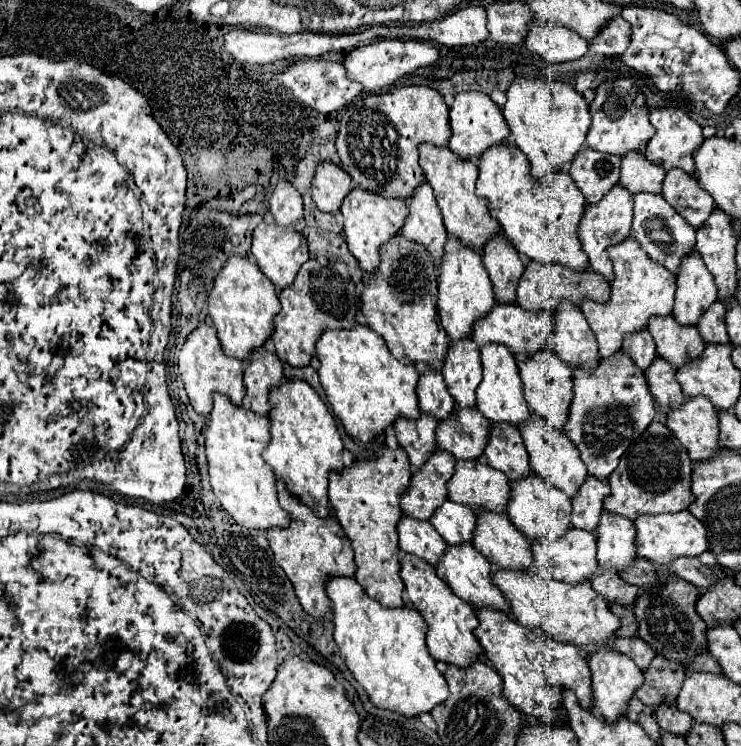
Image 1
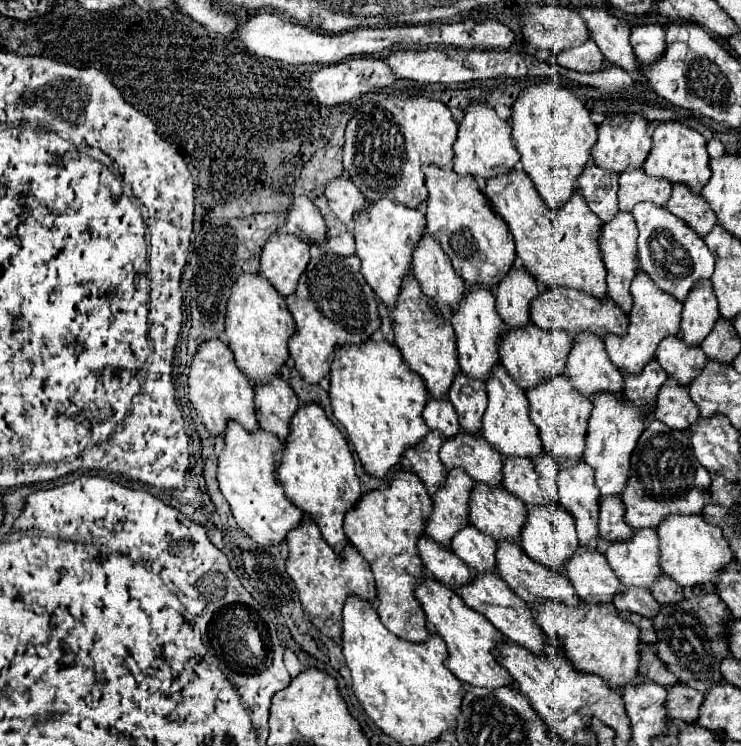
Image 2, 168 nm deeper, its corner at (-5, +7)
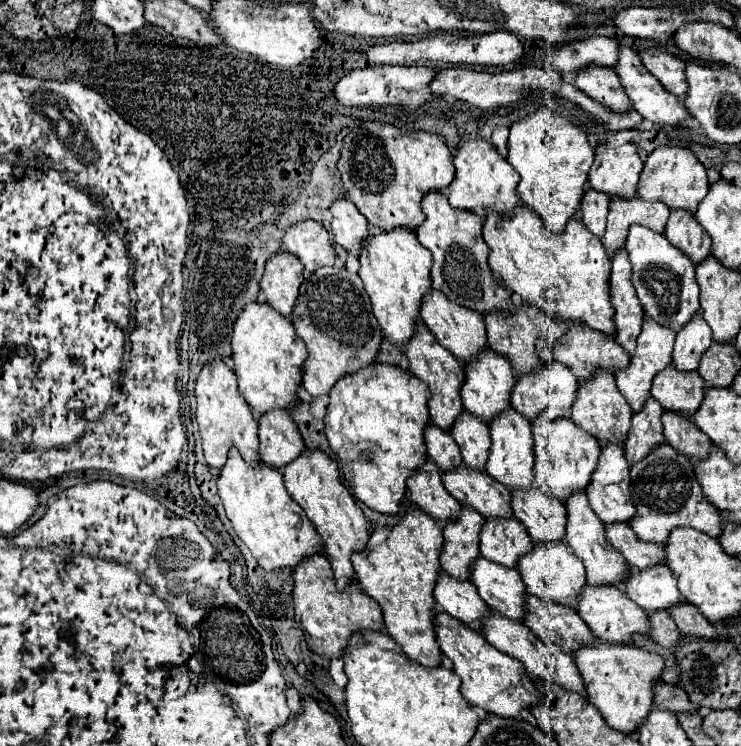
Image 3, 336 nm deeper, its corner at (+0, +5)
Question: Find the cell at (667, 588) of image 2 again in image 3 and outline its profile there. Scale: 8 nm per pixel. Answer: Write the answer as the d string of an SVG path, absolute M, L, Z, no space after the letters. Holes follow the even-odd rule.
M683 602L679 608L671 608L671 612L667 612L671 616L671 620L675 620L677 628L683 634L691 634L691 636L703 636L703 638L715 638L717 630L711 622L707 622L707 618L689 602Z

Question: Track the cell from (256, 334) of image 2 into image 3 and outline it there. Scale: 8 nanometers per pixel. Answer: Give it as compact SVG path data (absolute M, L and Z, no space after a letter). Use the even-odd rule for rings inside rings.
M267 302L247 304L237 314L231 350L239 392L255 416L261 416L271 408L289 408L297 400L295 392L301 384L301 366L303 358L307 358L307 348L295 334L295 328L287 316L279 314Z

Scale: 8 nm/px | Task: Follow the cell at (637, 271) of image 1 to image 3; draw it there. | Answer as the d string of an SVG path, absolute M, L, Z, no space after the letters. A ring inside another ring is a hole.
M643 320L643 330L637 338L637 350L635 356L631 356L631 366L623 368L623 372L615 372L615 382L619 392L625 396L625 400L631 404L633 412L639 412L639 408L643 406L643 402L649 396L649 388L651 388L651 380L653 376L663 370L665 366L671 364L671 352L673 352L673 344L675 344L675 332L671 332L671 328L661 328L661 324L655 324L655 320Z

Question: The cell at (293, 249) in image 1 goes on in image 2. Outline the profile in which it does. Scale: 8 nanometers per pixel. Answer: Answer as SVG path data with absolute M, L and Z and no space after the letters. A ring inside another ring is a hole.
M276 232L262 250L260 274L278 290L280 296L290 296L296 290L300 274L310 262L310 246L292 238L286 232Z

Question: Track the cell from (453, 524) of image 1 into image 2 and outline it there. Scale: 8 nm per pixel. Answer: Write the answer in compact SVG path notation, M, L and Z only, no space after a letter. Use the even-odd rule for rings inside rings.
M474 526L460 530L452 540L452 548L476 574L496 572L496 542L486 534L480 534Z

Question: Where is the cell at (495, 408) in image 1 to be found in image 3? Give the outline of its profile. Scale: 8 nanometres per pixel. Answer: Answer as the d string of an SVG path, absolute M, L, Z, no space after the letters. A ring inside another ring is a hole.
M507 408L499 412L491 424L489 424L489 434L491 434L491 452L485 470L505 484L507 488L539 488L533 483L535 472L537 472L537 459L535 463L535 452L533 452L533 438L531 438L531 424L515 412L515 408Z

